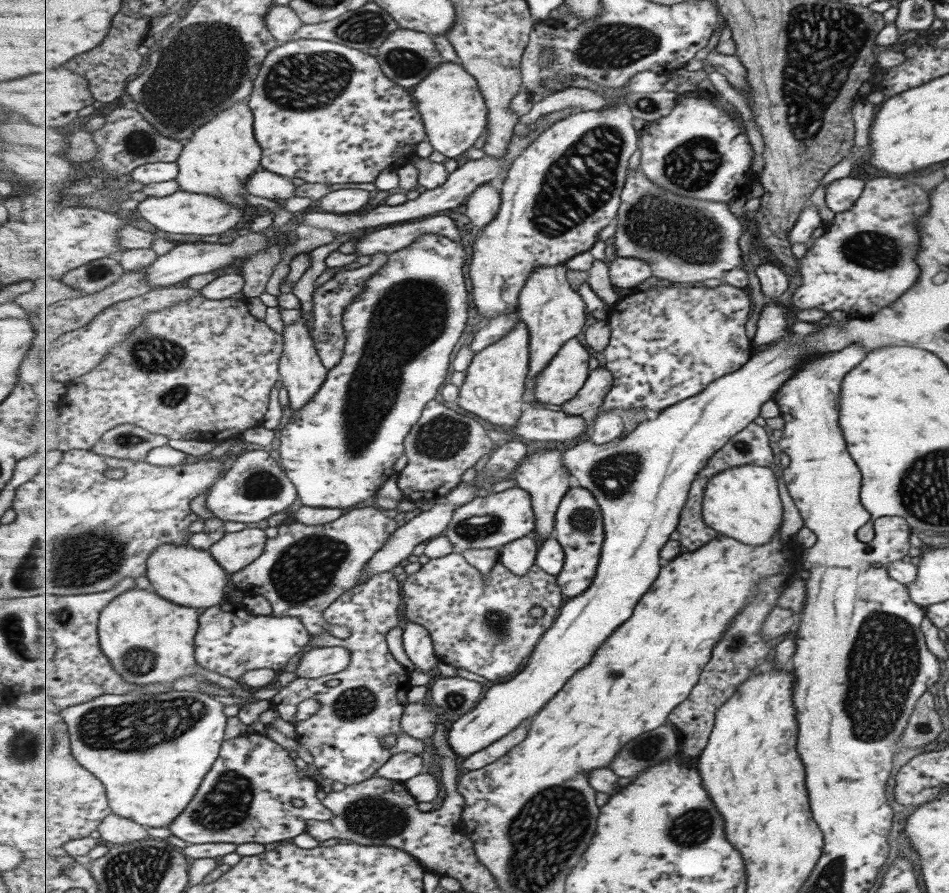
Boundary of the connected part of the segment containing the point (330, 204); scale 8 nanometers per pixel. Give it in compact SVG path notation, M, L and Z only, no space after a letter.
M347 188L330 192L320 200L324 212L335 215L349 215L363 212L371 201L371 192Z

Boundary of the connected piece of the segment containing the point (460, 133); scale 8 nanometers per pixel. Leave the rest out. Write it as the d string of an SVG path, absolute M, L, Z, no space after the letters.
M443 62L423 82L411 89L423 115L428 142L449 159L461 156L489 127L489 107L478 80L461 64Z

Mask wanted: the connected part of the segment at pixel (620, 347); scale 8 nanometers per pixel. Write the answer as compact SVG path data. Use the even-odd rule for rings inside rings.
M723 283L717 288L707 288L707 287L677 287L677 286L666 286L659 287L656 285L651 286L649 289L645 291L630 291L625 293L623 298L611 308L611 316L609 316L608 321L609 325L611 325L611 338L610 343L607 345L605 352L603 352L607 367L607 370L613 373L613 388L611 388L611 392L607 394L604 406L597 410L597 414L590 413L587 418L587 425L589 425L589 430L585 432L585 434L579 434L577 438L573 438L573 448L575 445L579 443L583 443L583 441L590 440L592 430L594 428L594 420L595 417L600 414L600 412L612 412L612 410L618 411L619 409L635 409L641 408L642 410L650 409L651 411L656 411L660 413L661 411L666 411L667 408L674 406L682 400L690 399L693 396L697 396L702 394L705 391L705 388L708 387L709 384L714 383L715 380L722 378L722 376L729 375L731 372L737 372L741 370L749 360L751 360L751 356L753 356L753 346L752 340L749 340L749 336L747 336L747 330L745 330L745 326L747 326L747 322L749 322L749 318L751 318L753 306L751 302L751 297L749 295L748 290L744 290L742 288L737 288L731 286L730 284Z

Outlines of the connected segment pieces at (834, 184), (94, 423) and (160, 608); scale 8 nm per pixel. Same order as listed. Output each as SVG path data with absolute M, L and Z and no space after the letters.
M847 176L833 180L826 187L825 206L831 212L837 213L849 210L853 206L862 194L864 182L856 177Z
M197 295L189 300L179 301L179 303L169 306L159 311L153 311L145 315L143 323L135 327L125 341L115 345L105 356L103 362L99 363L95 370L73 379L66 386L60 389L60 403L63 404L62 412L59 416L59 446L58 449L66 453L71 449L91 449L103 435L111 429L124 424L135 424L147 429L153 434L168 436L170 439L214 439L220 440L240 438L245 430L253 427L261 427L265 414L269 410L271 402L271 390L277 386L277 380L281 378L279 372L280 361L285 349L285 337L282 333L273 330L266 321L258 320L249 312L247 297L244 295L223 298L223 300L211 300L205 296Z
M138 587L131 588L129 592L117 596L100 616L98 634L100 648L109 656L114 670L127 682L133 685L148 685L162 683L171 685L183 676L202 674L204 668L197 662L196 636L198 635L200 616L203 609L179 606L157 592Z

